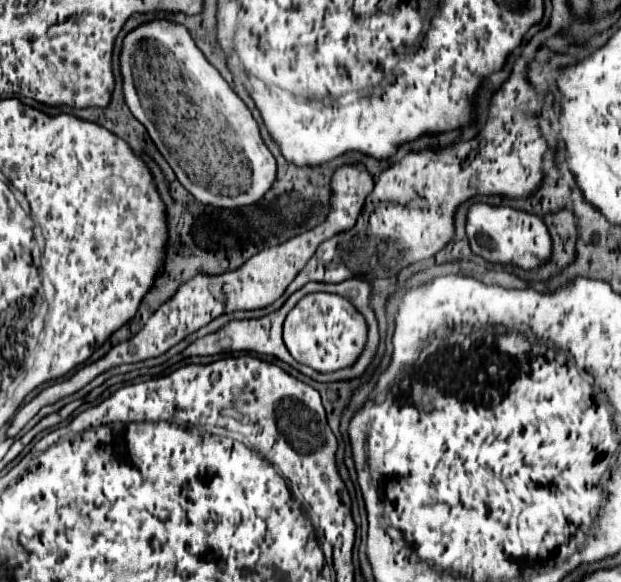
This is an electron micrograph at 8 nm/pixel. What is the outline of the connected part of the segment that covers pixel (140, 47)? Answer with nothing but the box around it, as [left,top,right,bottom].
[119,19,277,209]

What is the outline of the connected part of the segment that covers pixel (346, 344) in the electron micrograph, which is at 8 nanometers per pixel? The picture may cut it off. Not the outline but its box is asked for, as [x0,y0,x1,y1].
[283,293,367,373]

